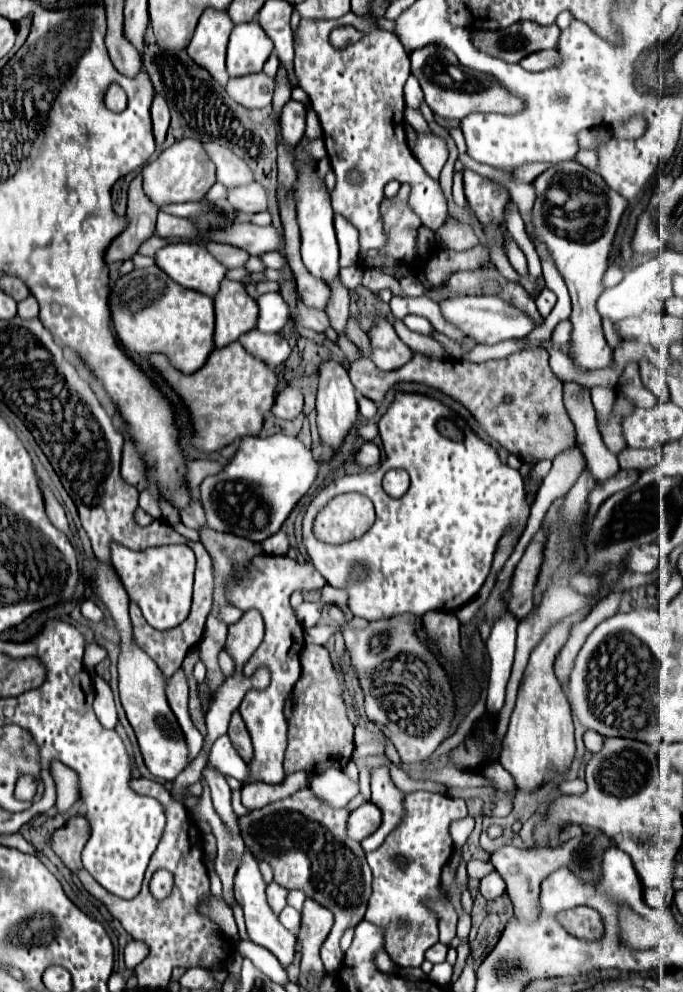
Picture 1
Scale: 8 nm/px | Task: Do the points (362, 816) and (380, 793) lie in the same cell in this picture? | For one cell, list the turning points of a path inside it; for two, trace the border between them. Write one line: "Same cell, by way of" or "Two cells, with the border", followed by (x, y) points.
Two cells, with the border (361, 842), (369, 837), (369, 835), (375, 833), (382, 823), (381, 809), (370, 801)

